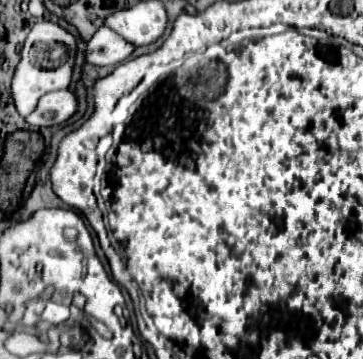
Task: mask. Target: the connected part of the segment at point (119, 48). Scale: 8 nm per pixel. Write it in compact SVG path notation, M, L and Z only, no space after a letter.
M101 27L91 41L87 43L87 63L91 65L119 65L127 57L131 57L135 51L135 45L129 45L123 37L117 37L113 29Z

